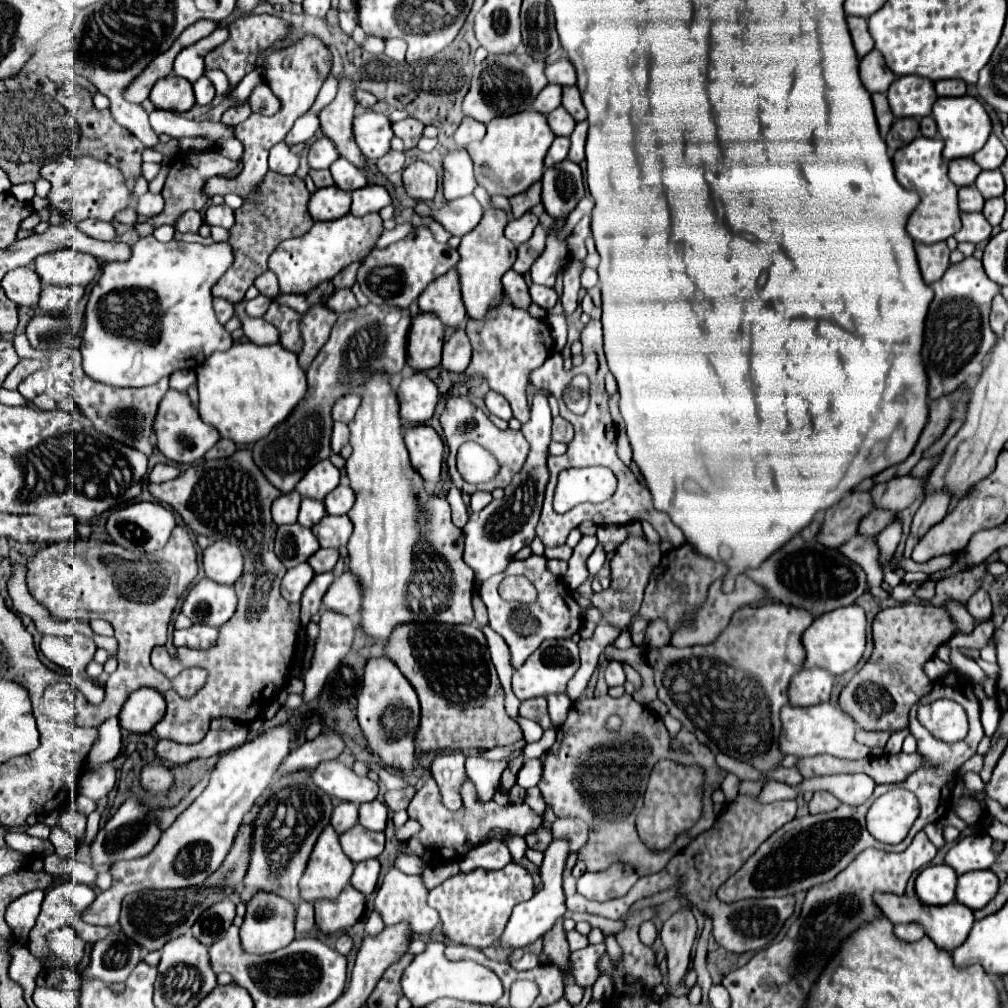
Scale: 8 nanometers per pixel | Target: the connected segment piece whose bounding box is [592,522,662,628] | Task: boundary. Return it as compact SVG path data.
M630 522L628 526L630 538L620 544L616 550L616 556L610 560L612 566L612 584L608 590L602 590L600 594L592 596L592 606L596 606L602 612L602 618L618 628L624 628L630 624L634 612L638 612L644 596L644 588L648 584L648 576L652 572L652 566L656 566L662 558L660 546L650 546L648 540L642 536L642 526L636 522Z

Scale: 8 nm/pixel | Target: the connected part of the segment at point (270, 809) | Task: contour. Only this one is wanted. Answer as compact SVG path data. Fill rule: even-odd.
M316 784L290 786L286 790L280 790L276 796L268 800L264 810L260 810L256 818L252 862L250 862L250 868L244 880L244 892L242 892L244 902L248 902L258 890L268 890L290 900L292 904L298 904L300 900L298 880L308 864L310 852L320 832L330 824L332 808L334 806L330 796L326 792L320 792Z

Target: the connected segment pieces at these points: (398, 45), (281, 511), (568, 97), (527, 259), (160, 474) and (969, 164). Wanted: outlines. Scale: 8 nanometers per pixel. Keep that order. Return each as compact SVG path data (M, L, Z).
M400 38L388 40L388 42L386 42L386 54L388 54L392 60L402 62L402 60L404 60L404 54L406 54L406 44L404 44L404 40L400 40Z
M292 490L288 494L282 494L280 498L274 500L272 504L272 516L274 516L274 522L280 526L280 524L294 524L296 518L298 518L298 508L300 508L300 500L302 496Z
M566 86L566 88L564 88L562 106L574 116L576 122L586 120L586 108L584 108L584 104L582 104L582 98L580 98L580 92L578 92L576 86Z
M538 226L532 234L532 238L524 244L518 246L518 258L514 262L514 270L518 274L526 274L530 270L530 266L534 264L534 260L540 256L540 252L544 250L544 242L546 242L546 230L542 226Z
M156 464L150 472L150 482L154 482L154 484L168 482L168 480L174 480L178 474L180 474L178 468L174 468L170 464Z
M956 158L950 162L950 180L962 188L962 186L972 186L976 176L980 174L980 166L972 158Z

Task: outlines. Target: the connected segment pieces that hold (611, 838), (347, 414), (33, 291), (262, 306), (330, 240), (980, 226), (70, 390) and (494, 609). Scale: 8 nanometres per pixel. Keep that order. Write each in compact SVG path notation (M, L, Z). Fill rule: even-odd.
M608 694L580 698L572 704L566 722L558 728L558 740L540 758L542 778L538 788L558 818L580 818L588 824L588 842L578 850L578 860L582 860L588 870L604 870L612 862L630 862L640 876L648 876L660 872L668 864L672 848L666 852L648 852L646 844L642 844L638 838L634 824L638 810L642 808L648 776L654 764L660 760L698 764L704 768L704 816L696 824L696 832L700 834L712 826L710 794L714 788L720 788L722 780L726 778L726 770L718 768L710 748L700 744L692 732L688 732L690 754L670 754L668 742L670 734L664 722L654 716L650 708L638 704L628 694L622 698L612 698ZM610 714L618 714L622 718L618 732L606 730L606 720Z
M348 394L348 396L340 398L332 408L332 418L338 420L338 422L346 422L348 424L354 418L354 414L356 414L356 410L360 406L360 400L362 398L358 394Z
M28 266L28 268L16 268L8 272L2 280L2 290L18 306L36 306L42 284L34 268Z
M256 296L254 300L250 300L250 302L246 302L246 312L248 312L248 316L264 316L264 312L268 310L268 306L270 306L270 298L266 298L266 296Z
M346 214L332 222L314 222L304 236L280 242L280 246L272 252L268 266L278 276L282 294L308 294L322 282L332 280L352 262L362 262L372 252L382 232L384 226L380 214L366 214L362 218Z
M970 212L970 214L962 214L962 228L960 232L954 234L954 238L958 242L982 242L988 240L992 234L992 226L988 224L988 220L984 218L984 214L980 212Z
M26 334L14 336L14 350L20 358L36 358L36 360L48 364L54 378L56 378L54 388L58 392L62 392L64 396L72 396L74 402L78 404L80 412L94 424L94 428L98 432L106 434L108 438L112 438L116 442L128 444L128 446L140 450L140 452L144 452L146 456L152 454L154 444L156 444L152 424L154 424L154 418L156 418L156 412L158 412L158 404L170 388L168 386L168 376L164 376L160 382L156 382L152 386L146 386L146 388L112 388L112 386L100 384L100 382L86 376L86 372L82 370L80 350L74 350L74 348L60 350L60 352L56 352L56 356L52 360L50 352L34 350L28 344Z
M530 556L526 560L512 560L512 564L508 564L508 568L504 570L504 574L496 574L492 578L488 578L482 586L480 586L480 598L484 600L486 608L488 608L488 618L490 618L490 626L496 634L500 634L504 638L504 642L508 644L510 650L510 664L512 668L520 668L520 664L526 662L526 658L548 638L572 638L578 628L580 628L580 620L584 618L584 610L572 600L572 596L568 594L566 586L562 584L562 580L554 574L548 572L546 568L546 558L544 556ZM506 574L522 574L526 576L538 590L538 598L532 604L520 604L520 602L506 602L500 598L498 594L498 584Z

